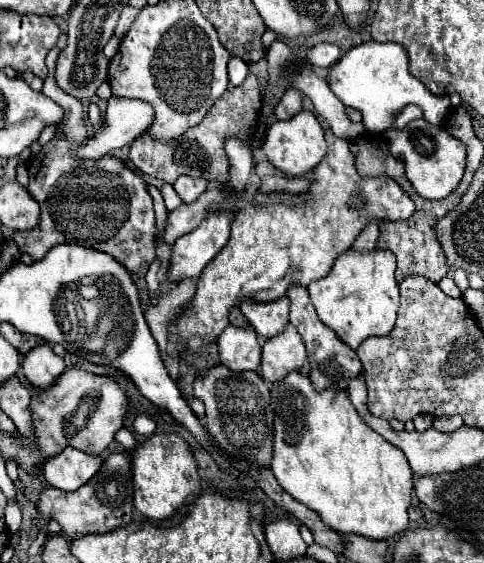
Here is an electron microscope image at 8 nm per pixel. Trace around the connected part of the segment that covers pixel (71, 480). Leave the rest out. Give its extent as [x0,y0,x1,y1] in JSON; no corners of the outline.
[43,447,103,491]

